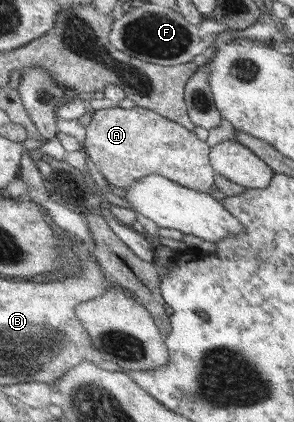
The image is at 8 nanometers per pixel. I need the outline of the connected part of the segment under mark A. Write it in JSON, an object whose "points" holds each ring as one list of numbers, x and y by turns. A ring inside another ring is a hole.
{"points":[[140,107,97,110,93,112,91,119,87,127,84,147,90,160,108,184,125,190,139,183,139,180,157,174,199,192,211,192,211,188,215,186,215,176,218,173,214,170,210,160,212,148,207,142,201,142,199,136,187,127,171,121,151,109]]}

